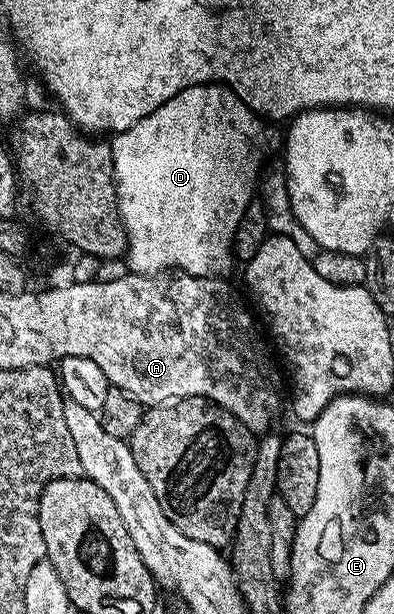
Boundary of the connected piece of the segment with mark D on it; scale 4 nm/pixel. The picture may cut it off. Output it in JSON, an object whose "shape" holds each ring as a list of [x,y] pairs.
{"shape":[[[220,83],[212,85],[192,85],[179,95],[167,99],[151,115],[139,119],[130,129],[116,134],[112,138],[113,146],[113,178],[117,184],[117,206],[119,215],[125,224],[125,234],[129,236],[129,248],[127,250],[127,266],[130,273],[142,273],[143,275],[161,275],[166,271],[176,271],[178,273],[189,273],[192,277],[219,277],[224,278],[225,272],[232,265],[235,265],[233,253],[233,240],[236,229],[246,217],[246,209],[249,208],[250,201],[254,200],[255,190],[259,185],[259,174],[261,160],[265,157],[265,125],[266,122],[252,113],[250,109],[233,94],[230,89]]]}

